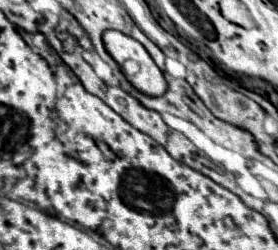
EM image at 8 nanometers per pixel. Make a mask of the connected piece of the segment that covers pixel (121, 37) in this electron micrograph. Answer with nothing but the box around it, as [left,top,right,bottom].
[103,30,167,96]

